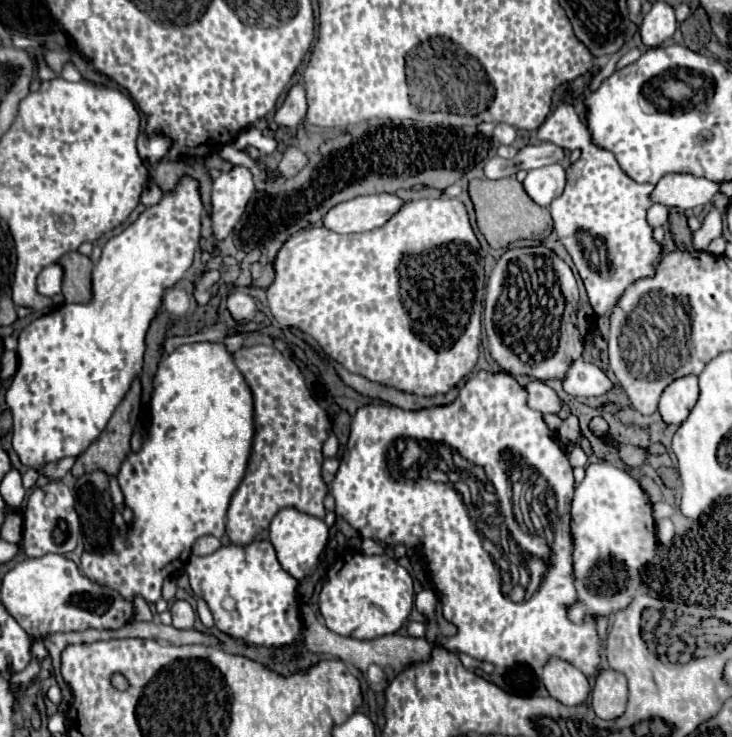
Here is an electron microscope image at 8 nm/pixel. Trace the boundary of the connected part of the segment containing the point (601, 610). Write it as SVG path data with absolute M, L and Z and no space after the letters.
M608 461L590 463L586 467L586 477L580 485L576 485L572 497L572 519L570 519L570 533L574 539L572 551L572 575L576 585L576 603L572 603L566 613L572 623L582 623L586 617L610 617L622 607L628 607L634 599L634 593L642 585L640 569L656 555L656 533L654 533L654 519L652 519L652 503L648 495L642 491L640 483L628 475L626 471L618 469Z

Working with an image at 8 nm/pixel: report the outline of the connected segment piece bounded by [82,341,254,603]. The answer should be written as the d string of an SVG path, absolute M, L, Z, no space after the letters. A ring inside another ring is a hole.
M202 341L180 345L160 361L150 411L152 423L148 439L138 453L126 457L118 473L118 483L126 505L134 511L134 521L126 537L114 537L110 553L84 553L82 571L92 581L120 591L128 601L142 595L148 603L154 603L162 597L162 581L188 561L192 545L200 535L214 535L218 539L224 535L230 497L244 477L252 449L254 399L226 345Z

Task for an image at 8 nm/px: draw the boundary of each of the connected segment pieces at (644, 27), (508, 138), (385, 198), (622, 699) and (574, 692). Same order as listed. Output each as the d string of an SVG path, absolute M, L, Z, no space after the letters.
M658 1L652 5L652 9L644 15L642 23L640 23L640 37L642 43L646 47L658 47L662 45L666 39L670 39L676 31L676 17L674 17L674 9L664 3Z
M498 123L496 129L494 129L494 135L498 137L498 141L502 145L512 145L514 139L516 139L516 129L510 127L510 125L506 125L506 123Z
M388 193L354 197L350 201L334 205L324 217L324 227L334 233L346 235L372 231L384 225L400 209L402 203L402 199Z
M600 669L592 689L590 705L600 719L616 719L624 713L628 699L628 683L624 673L614 669Z
M550 657L544 665L542 683L548 689L548 695L564 705L580 705L588 699L590 693L586 675L572 663L558 657Z

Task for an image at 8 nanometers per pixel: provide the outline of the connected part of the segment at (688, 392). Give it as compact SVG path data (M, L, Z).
M684 375L682 379L674 379L662 391L660 401L658 401L658 413L662 415L664 423L674 423L680 425L688 417L690 409L698 401L698 377L696 375Z

